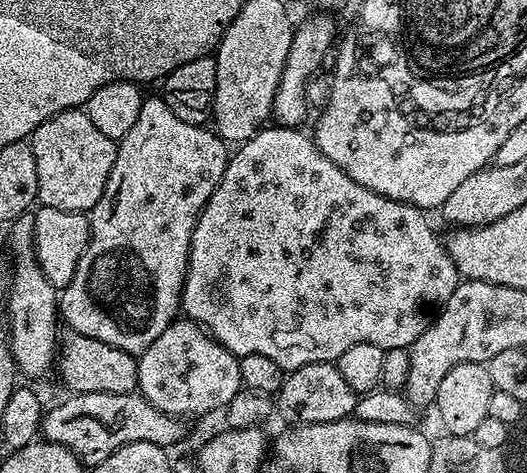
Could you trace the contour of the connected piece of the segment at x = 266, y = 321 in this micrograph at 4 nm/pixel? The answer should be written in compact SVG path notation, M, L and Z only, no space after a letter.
M266 126L257 132L250 140L244 141L240 145L238 152L234 151L229 158L228 166L223 170L223 178L219 182L219 186L215 186L215 194L211 194L211 198L207 202L207 206L201 212L201 217L197 219L195 230L191 234L191 250L189 251L189 265L187 266L187 274L185 275L185 285L181 288L181 306L180 311L184 313L188 319L192 320L194 324L200 324L206 332L210 333L219 343L227 350L231 350L234 356L240 358L247 354L263 354L263 358L271 358L271 362L275 362L282 370L292 370L295 368L302 368L308 364L315 362L323 362L324 364L336 362L339 357L345 353L346 350L351 350L351 346L359 346L359 342L371 342L371 346L379 346L386 350L391 348L408 348L409 345L415 342L415 338L419 338L419 334L423 334L423 330L435 310L439 310L447 302L447 298L451 298L453 291L457 289L459 277L457 274L457 267L451 262L449 253L446 252L444 245L437 240L433 234L433 228L429 225L429 220L422 209L411 206L410 204L403 204L395 202L389 198L383 198L367 190L365 186L359 186L353 178L347 178L347 174L343 174L343 170L339 170L339 166L335 166L335 162L331 162L323 153L321 153L317 145L313 143L308 135L305 136L301 130L297 128L282 128L280 126Z

